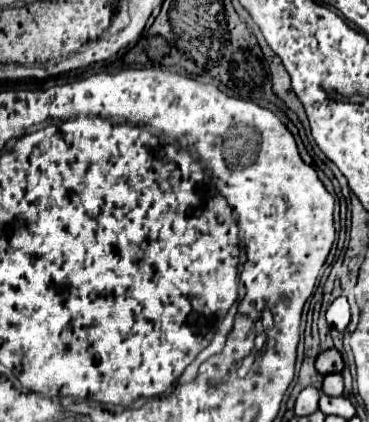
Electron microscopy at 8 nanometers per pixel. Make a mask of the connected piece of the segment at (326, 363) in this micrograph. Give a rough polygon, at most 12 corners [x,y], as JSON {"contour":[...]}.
{"contour":[[337,349],[319,353],[315,367],[323,375],[341,373]]}

